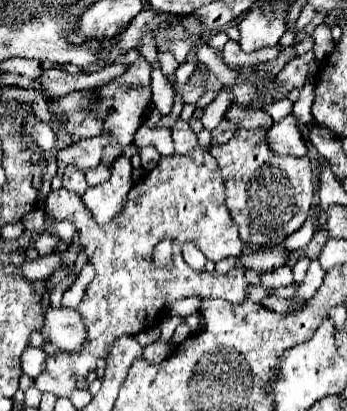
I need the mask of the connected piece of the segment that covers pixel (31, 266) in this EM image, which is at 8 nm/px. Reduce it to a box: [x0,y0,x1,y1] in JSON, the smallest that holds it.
[22,254,62,282]

